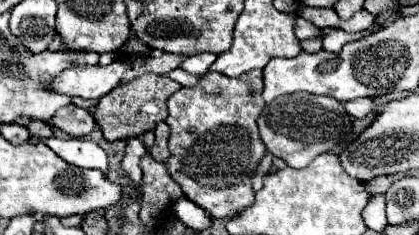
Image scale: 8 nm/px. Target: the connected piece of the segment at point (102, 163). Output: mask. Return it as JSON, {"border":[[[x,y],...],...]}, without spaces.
{"border":[[[47,138],[43,140],[59,158],[77,166],[77,168],[97,168],[107,172],[107,154],[99,148],[93,140],[79,140],[79,138]]]}

